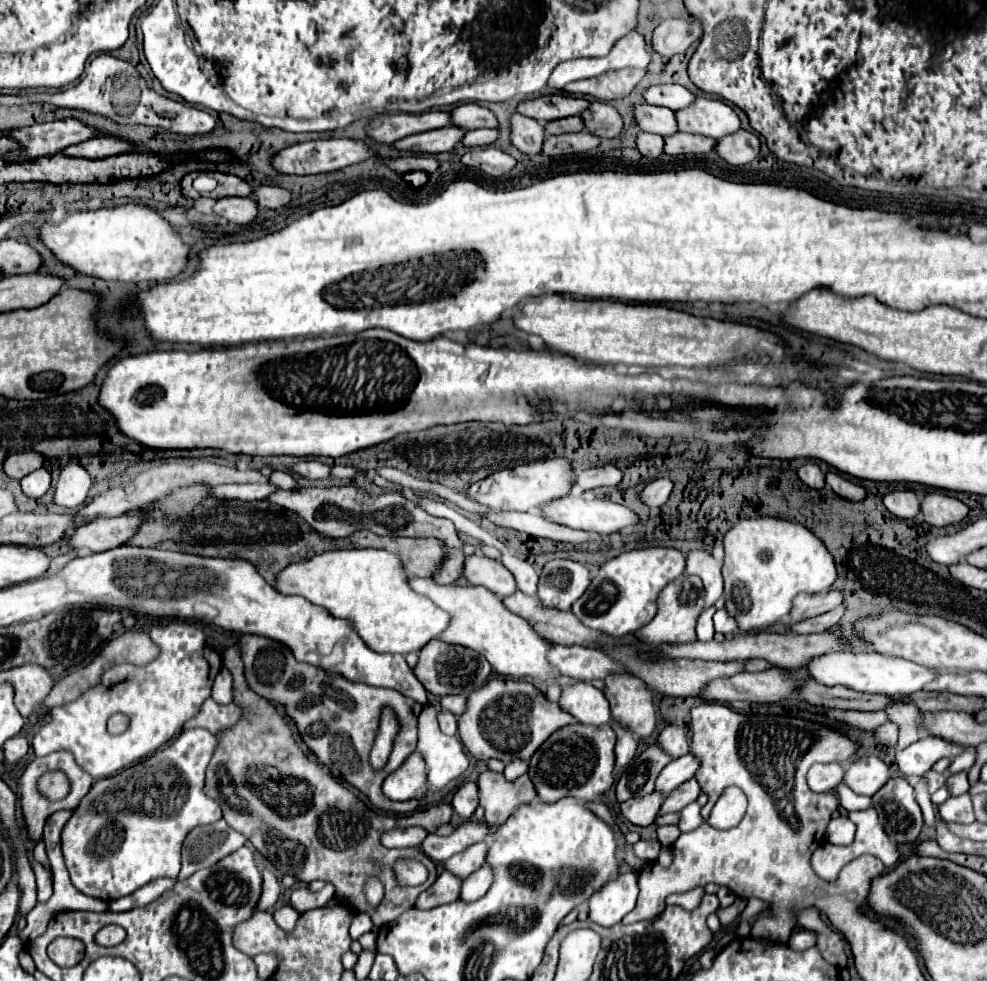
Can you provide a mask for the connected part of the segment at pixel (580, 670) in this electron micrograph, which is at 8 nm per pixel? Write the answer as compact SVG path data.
M551 643L547 659L561 671L561 675L569 675L581 681L605 679L609 673L625 673L625 669L611 661L603 651L581 645L567 647Z

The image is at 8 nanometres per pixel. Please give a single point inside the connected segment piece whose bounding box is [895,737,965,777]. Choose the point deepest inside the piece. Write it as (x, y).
(919, 757)

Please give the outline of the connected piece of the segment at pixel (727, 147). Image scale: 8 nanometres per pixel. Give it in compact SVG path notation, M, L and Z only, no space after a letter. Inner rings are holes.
M739 129L739 133L721 137L715 145L715 153L729 165L747 165L759 155L759 139L755 133Z

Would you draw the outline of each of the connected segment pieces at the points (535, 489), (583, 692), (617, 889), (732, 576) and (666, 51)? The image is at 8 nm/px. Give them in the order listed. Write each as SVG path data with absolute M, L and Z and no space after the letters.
M545 459L545 461L533 461L523 463L513 469L505 467L495 471L493 475L471 483L467 489L467 497L477 501L483 507L499 509L499 511L523 511L523 513L535 513L541 505L563 497L573 487L573 475L571 467L565 459Z
M591 683L563 687L559 705L587 725L605 725L611 721L609 701L605 699L603 691L595 689Z
M633 871L621 873L589 899L589 921L603 927L613 927L629 911L633 911L637 895L637 875Z
M777 517L743 519L725 533L723 543L725 543L723 577L725 577L725 599L727 599L725 609L729 611L731 617L737 619L741 631L761 629L761 627L773 625L775 621L787 619L791 601L799 593L825 593L837 577L835 557L827 551L825 543L801 523L793 523Z
M667 19L653 31L651 47L661 57L673 57L677 53L685 53L687 47L701 37L699 21L687 23L681 19Z

